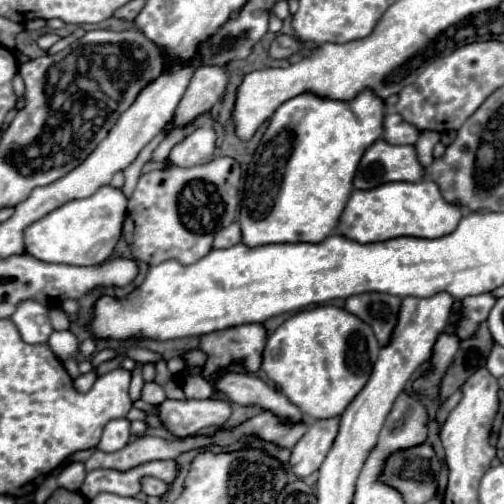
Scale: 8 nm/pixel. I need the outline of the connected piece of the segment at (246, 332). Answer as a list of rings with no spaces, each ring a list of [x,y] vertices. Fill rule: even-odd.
[[[244,324],[240,328],[228,328],[224,332],[202,336],[200,348],[210,354],[204,366],[204,376],[212,380],[214,374],[228,368],[234,358],[244,358],[244,368],[248,372],[256,372],[260,368],[264,340],[266,330],[262,324]]]

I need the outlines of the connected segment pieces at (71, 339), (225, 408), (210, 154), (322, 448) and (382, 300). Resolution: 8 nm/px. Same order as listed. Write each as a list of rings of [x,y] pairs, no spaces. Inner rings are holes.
[[[70,330],[52,332],[50,338],[48,338],[48,346],[60,360],[66,360],[68,356],[76,356],[78,354],[78,340]]]
[[[170,400],[158,406],[162,426],[176,438],[190,436],[204,426],[224,424],[230,416],[230,406],[222,400]]]
[[[204,126],[204,128],[194,130],[182,142],[178,142],[170,150],[168,160],[174,166],[204,164],[214,158],[214,148],[216,148],[216,132],[212,126]]]
[[[340,416],[314,420],[310,424],[308,432],[292,448],[290,468],[296,476],[310,476],[312,472],[316,472],[320,468],[328,450],[334,444],[338,426],[340,426]]]
[[[356,294],[346,300],[346,308],[360,316],[364,322],[372,324],[372,330],[376,332],[376,338],[380,344],[388,344],[388,336],[392,334],[398,310],[400,310],[400,298],[392,294]]]

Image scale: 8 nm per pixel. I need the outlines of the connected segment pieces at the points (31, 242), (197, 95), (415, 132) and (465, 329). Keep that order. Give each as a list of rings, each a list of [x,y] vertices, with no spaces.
[[[102,186],[96,194],[82,200],[70,200],[26,228],[26,252],[36,260],[52,264],[100,264],[112,256],[120,240],[122,224],[126,218],[126,204],[128,200],[124,192],[114,186]]]
[[[202,64],[200,68],[196,68],[186,94],[182,96],[176,108],[174,114],[176,126],[188,124],[196,116],[208,112],[224,94],[226,84],[228,84],[228,74],[224,66]]]
[[[388,114],[384,118],[384,140],[390,144],[416,144],[420,130],[408,124],[400,114]]]
[[[484,292],[478,296],[468,296],[462,300],[462,310],[458,316],[452,318],[452,322],[458,320],[458,326],[452,326],[452,332],[456,332],[462,340],[472,336],[472,328],[480,324],[480,320],[488,318],[488,312],[496,304],[496,296],[492,292]]]

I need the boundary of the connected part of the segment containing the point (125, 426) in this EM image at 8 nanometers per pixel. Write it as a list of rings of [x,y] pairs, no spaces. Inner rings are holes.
[[[118,418],[118,420],[110,420],[104,426],[102,438],[96,448],[102,452],[116,452],[124,448],[128,440],[130,440],[130,422],[126,418]]]

